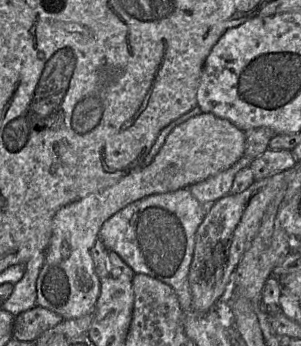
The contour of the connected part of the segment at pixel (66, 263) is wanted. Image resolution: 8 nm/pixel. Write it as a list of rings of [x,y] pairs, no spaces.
[[[203,112],[176,126],[149,165],[135,168],[116,184],[60,208],[53,218],[52,236],[45,251],[45,261],[36,282],[36,306],[44,307],[57,313],[64,320],[94,313],[95,305],[100,295],[101,282],[94,270],[91,249],[98,239],[103,223],[134,201],[152,194],[188,188],[230,168],[244,156],[245,144],[245,132],[227,119],[217,117],[212,113]]]

